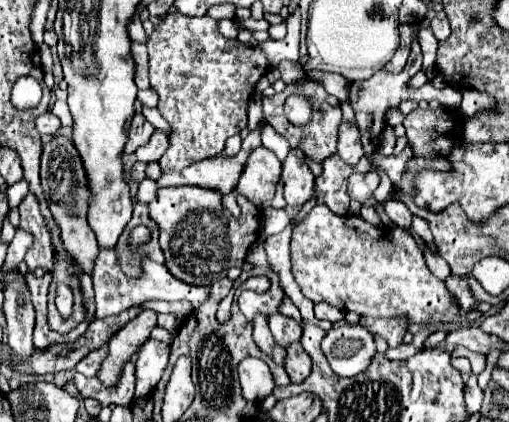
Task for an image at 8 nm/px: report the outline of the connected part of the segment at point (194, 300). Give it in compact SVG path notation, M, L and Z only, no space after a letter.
M99 248L95 266L91 270L91 278L93 278L93 288L95 288L95 304L97 304L95 316L97 318L119 314L131 306L139 306L147 300L169 300L169 302L189 300L195 308L195 306L199 306L199 302L203 302L203 298L207 298L207 290L209 290L203 286L187 286L185 282L177 282L177 278L171 278L171 274L167 274L167 268L163 264L157 264L149 258L143 258L143 262L141 262L141 276L127 278L119 266L115 248Z

